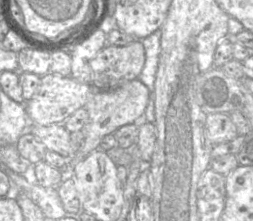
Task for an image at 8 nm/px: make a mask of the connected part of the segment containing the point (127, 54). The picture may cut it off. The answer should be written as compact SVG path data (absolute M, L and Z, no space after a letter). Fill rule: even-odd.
M141 40L125 46L104 46L90 61L91 85L95 90L115 89L137 79L145 63Z

